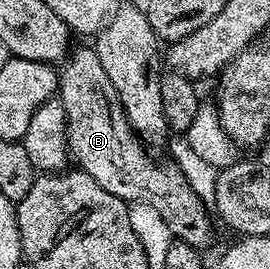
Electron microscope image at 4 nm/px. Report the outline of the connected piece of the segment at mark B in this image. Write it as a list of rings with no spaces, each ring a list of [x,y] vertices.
[[[74,47],[65,57],[59,68],[59,99],[63,102],[63,110],[67,114],[65,141],[69,147],[72,163],[80,171],[91,174],[91,178],[95,178],[95,182],[99,182],[99,186],[103,186],[107,194],[115,194],[115,198],[124,200],[130,205],[146,204],[151,206],[151,210],[159,210],[159,218],[165,223],[165,227],[171,230],[174,238],[187,242],[192,248],[205,250],[213,240],[214,217],[210,209],[197,197],[195,190],[191,190],[187,178],[183,178],[183,170],[179,170],[177,164],[172,162],[160,164],[159,161],[149,157],[150,149],[131,126],[121,105],[119,94],[115,86],[111,86],[111,78],[107,78],[103,62],[99,62],[96,47]]]

